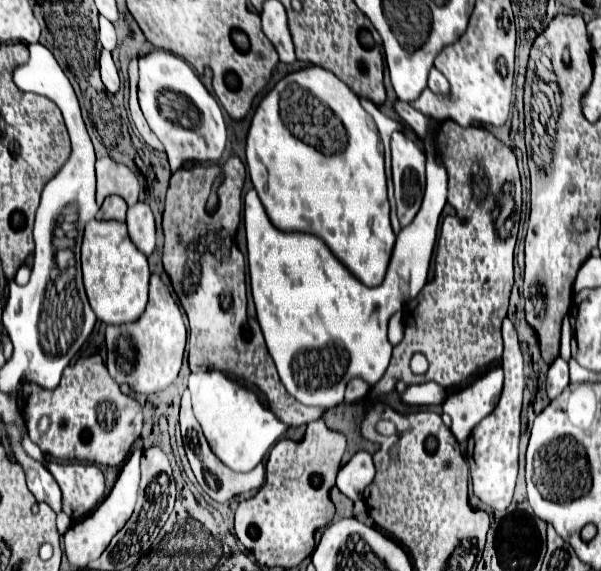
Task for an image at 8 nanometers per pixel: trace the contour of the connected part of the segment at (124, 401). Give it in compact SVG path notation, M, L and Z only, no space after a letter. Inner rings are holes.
M99 355L79 359L73 367L67 367L61 385L53 393L45 393L45 389L37 389L37 385L23 385L19 395L31 441L53 461L85 461L115 467L127 459L133 441L141 435L141 405L119 391L119 385L109 377ZM43 415L51 419L51 427L45 435L37 431L37 421Z

